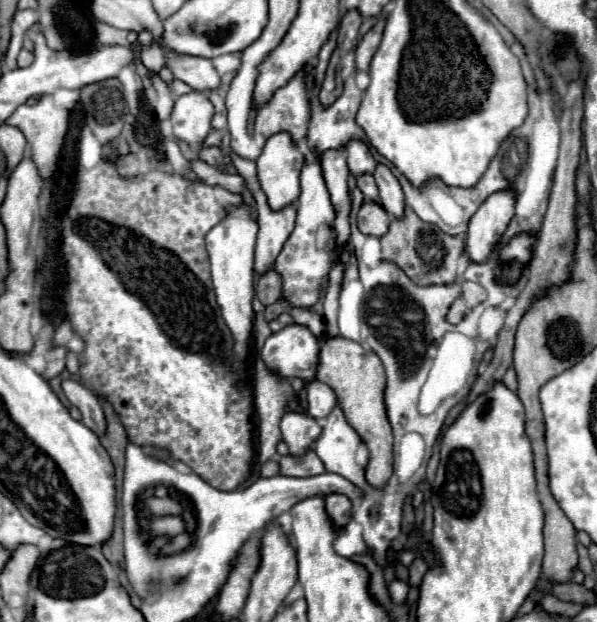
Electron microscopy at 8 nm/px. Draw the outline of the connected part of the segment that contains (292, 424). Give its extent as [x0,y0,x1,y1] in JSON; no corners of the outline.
[280,412,322,456]

